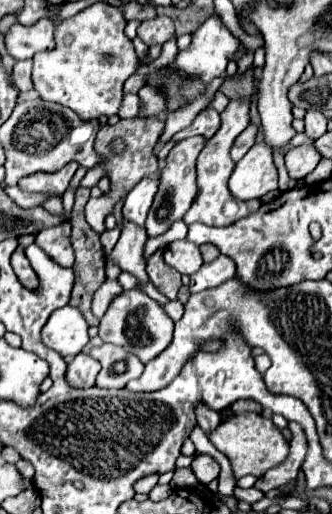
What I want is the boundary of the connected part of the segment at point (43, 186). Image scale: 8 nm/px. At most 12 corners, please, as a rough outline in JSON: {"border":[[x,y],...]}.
{"border":[[78,162],[52,174],[32,174],[18,186],[26,192],[62,196]]}

